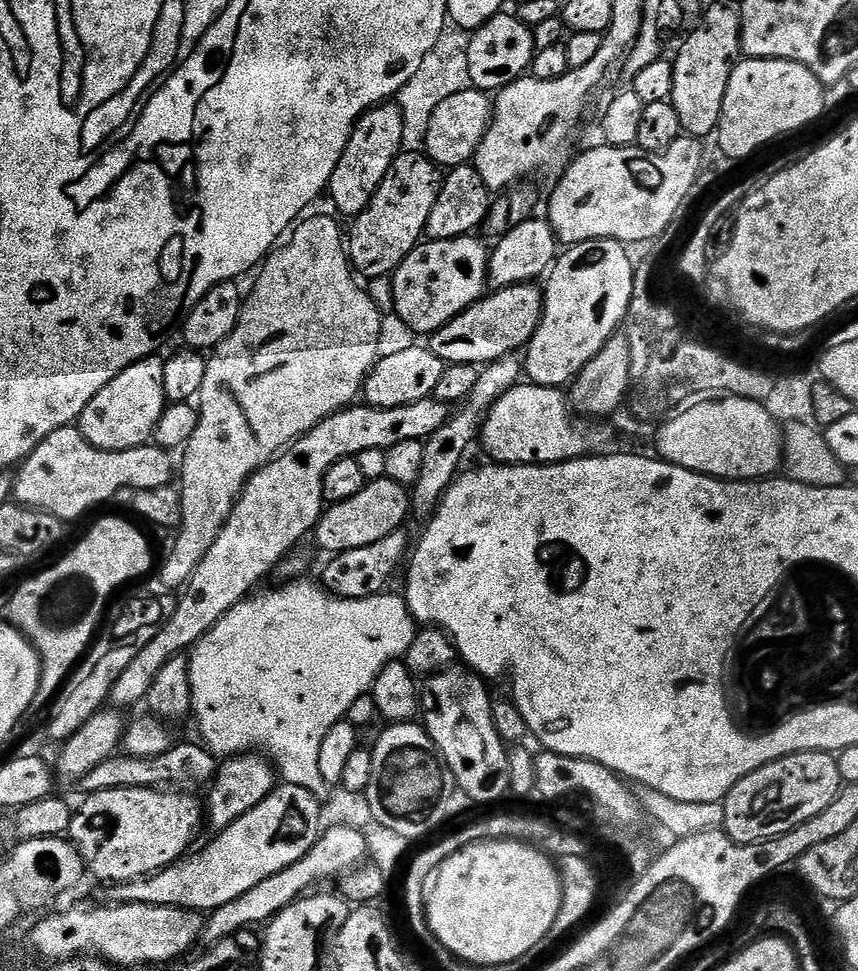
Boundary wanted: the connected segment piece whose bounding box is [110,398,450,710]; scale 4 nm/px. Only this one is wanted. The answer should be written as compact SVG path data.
M435 398L397 408L356 407L349 406L335 412L250 477L214 546L206 550L206 558L198 562L194 574L179 593L174 614L162 630L158 630L158 634L138 650L134 662L130 662L130 666L122 670L118 682L114 682L110 697L113 709L125 710L135 704L143 705L150 694L150 686L154 686L154 678L158 678L158 670L162 670L170 658L195 646L235 604L249 599L271 574L272 567L276 563L277 567L291 553L288 551L307 532L309 535L315 529L326 507L326 470L330 470L334 462L347 456L355 457L362 450L387 450L398 446L398 442L425 441L442 430L450 415L449 405Z

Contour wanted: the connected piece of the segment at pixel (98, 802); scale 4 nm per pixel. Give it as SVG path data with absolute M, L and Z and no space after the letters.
M127 788L94 792L85 795L84 805L75 809L67 835L80 851L85 869L91 875L93 872L98 879L105 880L108 886L128 884L131 880L142 880L146 876L162 871L163 868L169 868L193 847L192 839L195 838L200 824L202 828L205 823L206 808L201 801L199 804L194 797L188 795L192 794L185 794L180 790L164 791L158 788Z

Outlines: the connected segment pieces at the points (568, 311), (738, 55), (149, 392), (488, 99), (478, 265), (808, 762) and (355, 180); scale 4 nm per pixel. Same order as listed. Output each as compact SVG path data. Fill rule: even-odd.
M592 239L571 245L557 257L557 261L549 269L546 278L548 282L542 292L544 308L539 326L524 352L524 372L531 383L559 388L571 383L585 368L586 362L596 357L602 346L617 333L617 327L629 315L633 296L636 266L628 252L629 249L619 240Z
M711 4L703 9L698 20L700 25L685 38L684 45L672 60L674 90L671 102L674 110L678 110L684 132L697 138L711 137L720 127L726 86L730 82L730 74L742 59L739 11L728 4Z
M159 355L145 356L118 374L94 398L90 406L82 410L78 421L80 433L99 452L121 452L131 448L141 448L156 435L156 427L169 403L164 392L164 360Z
M469 87L462 93L443 99L430 117L424 146L428 159L439 164L444 170L472 164L486 130L492 125L493 115L493 97L478 88Z
M479 235L459 236L453 240L425 239L416 245L403 262L397 266L390 277L392 283L392 304L396 307L396 316L412 332L431 334L446 327L458 314L462 314L471 304L477 304L486 295L488 282L489 245L479 240Z
M799 752L770 762L754 774L746 774L723 800L723 831L739 844L759 844L773 836L785 836L802 822L822 814L840 792L838 762L831 752Z
M396 102L379 104L357 122L326 189L327 195L332 195L332 204L341 217L355 218L366 210L366 206L370 206L370 198L374 198L382 178L386 178L390 166L401 153L403 127L402 110Z

